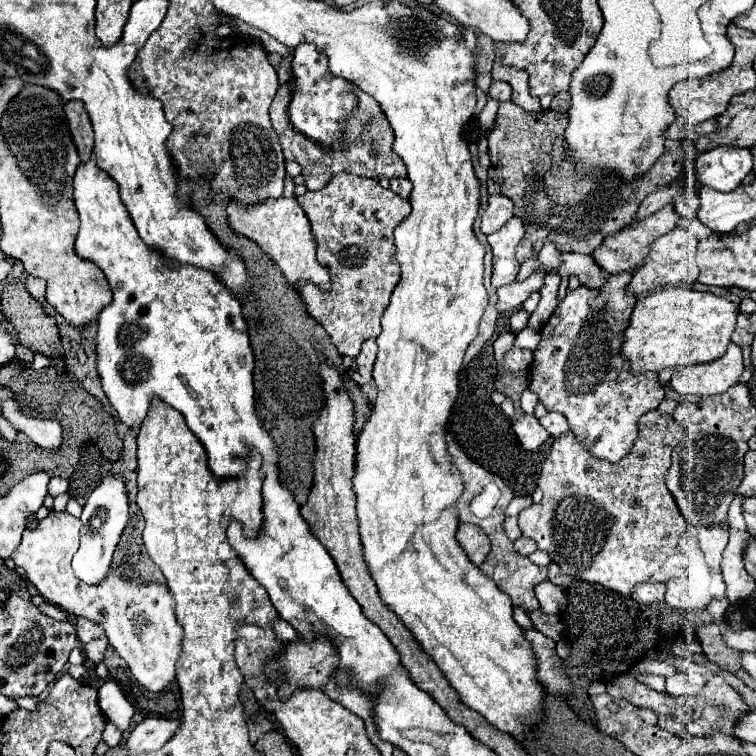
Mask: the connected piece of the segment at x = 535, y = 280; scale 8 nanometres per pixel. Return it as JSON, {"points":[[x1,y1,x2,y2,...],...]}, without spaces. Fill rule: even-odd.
{"points":[[534,272,530,278,522,280,522,282,512,282,508,286,498,288,498,304,496,304,496,308,500,312,508,312,508,310,514,310,514,308,522,306,522,302,530,296,530,292,542,288,544,276,546,276,546,272]]}

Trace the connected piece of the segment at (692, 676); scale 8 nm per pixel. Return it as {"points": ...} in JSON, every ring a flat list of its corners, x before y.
{"points":[[676,672,666,678,666,692,672,696,692,696,698,694,706,684,706,678,696,672]]}

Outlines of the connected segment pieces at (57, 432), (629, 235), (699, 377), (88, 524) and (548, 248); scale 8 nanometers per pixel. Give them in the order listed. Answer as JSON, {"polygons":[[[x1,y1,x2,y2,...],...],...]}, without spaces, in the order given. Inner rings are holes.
{"polygons":[[[8,398,2,402,2,414,12,422,12,426,20,432,24,432,34,444,46,450,54,450,62,444,62,426,56,420,38,420,32,416,26,416,18,410,18,404]],[[672,204,664,206,662,210,658,210,656,214,648,216,646,220,640,220,638,224,632,224,616,234,610,234,602,246,598,246,594,250,594,260,608,272,608,274,618,274,618,272,634,272,638,270,640,266,644,266,646,262,646,256,650,252,650,246,654,244,654,240,658,240,660,236,668,234,674,226,676,226,676,220,678,220,678,214,674,210]],[[730,342,724,356,696,366,676,368,670,386,682,396,714,396,726,392,744,372,740,346]],[[114,472,108,474,102,480,102,484,98,488,94,488,94,492,90,494,80,520,82,520,82,536,80,536,80,548,74,554,74,572,86,584,100,584,100,580,104,580,108,574,110,560,118,546,120,534,130,520,124,480,120,476,116,476]],[[544,244,542,252,538,254,538,260,544,262,544,268,556,268,560,264,560,252,554,248,554,244]]]}

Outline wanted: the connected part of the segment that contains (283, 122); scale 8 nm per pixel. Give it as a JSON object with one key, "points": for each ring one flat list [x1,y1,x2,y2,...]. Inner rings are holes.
{"points":[[290,82,282,84,280,90,274,96,274,102,270,106,270,118,272,118,272,126,280,136,282,142,282,152,286,160,294,160,302,166,302,176,306,178,306,186,308,190,316,190,322,188,326,184,326,180,330,180,330,176,338,174,338,172,352,172,356,176,366,176,366,178,406,178,406,166,402,162,402,158,392,150,392,142,394,142,394,132,390,128,388,118,384,116,382,108,378,106,378,102,368,96,366,92,362,92,360,88,354,86,354,94,358,100,358,106,352,110,352,114,346,116,346,130,344,132,352,132,352,148,344,148,344,150,328,150,328,148,320,148,318,142,306,138,304,134,296,132,290,126,288,120,288,104,292,98,292,86]]}

